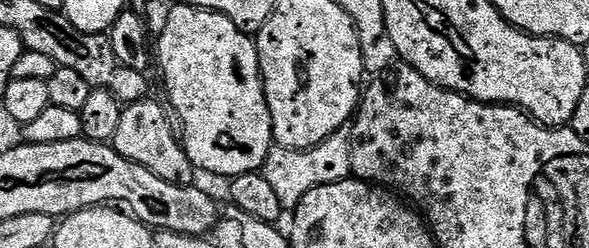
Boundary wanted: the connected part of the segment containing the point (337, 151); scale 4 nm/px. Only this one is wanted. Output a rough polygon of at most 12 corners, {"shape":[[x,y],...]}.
{"shape":[[351,136],[273,148],[263,175],[281,208],[352,177]]}

